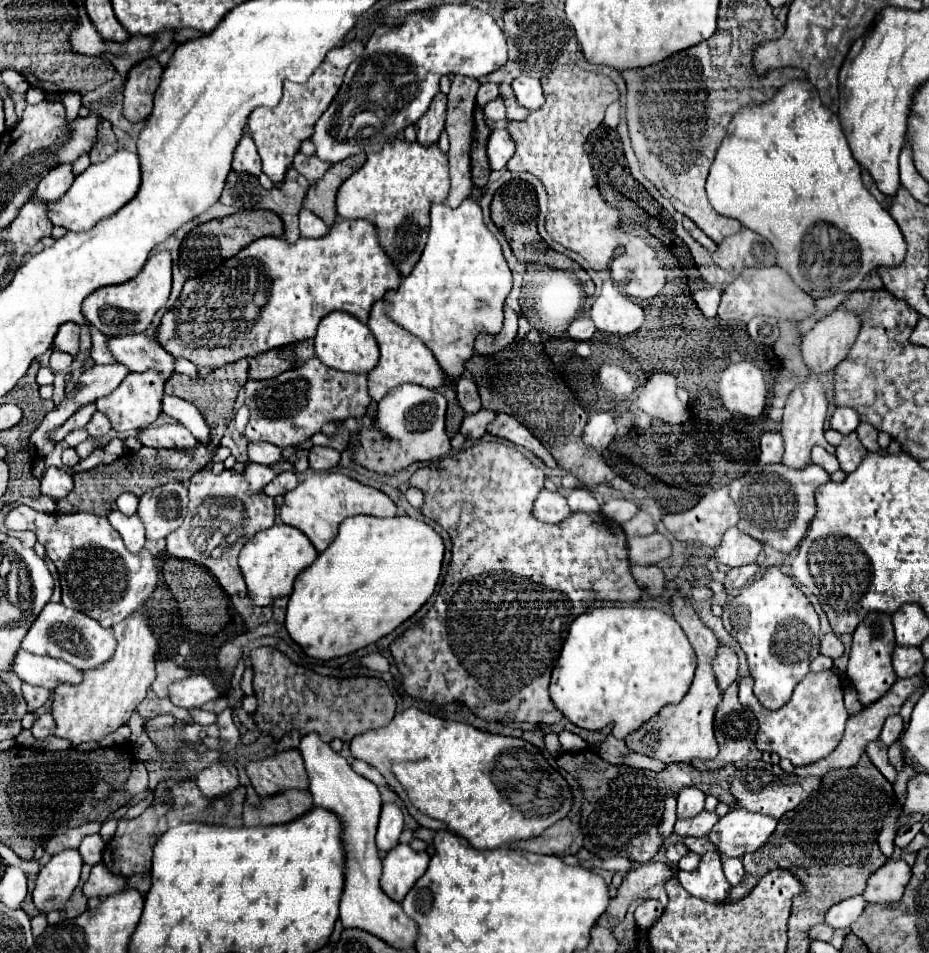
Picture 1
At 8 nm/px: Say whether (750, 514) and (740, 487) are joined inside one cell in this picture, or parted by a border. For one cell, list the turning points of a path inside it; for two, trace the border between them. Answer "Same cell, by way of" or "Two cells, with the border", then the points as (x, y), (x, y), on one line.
Same cell, by way of (745, 499)

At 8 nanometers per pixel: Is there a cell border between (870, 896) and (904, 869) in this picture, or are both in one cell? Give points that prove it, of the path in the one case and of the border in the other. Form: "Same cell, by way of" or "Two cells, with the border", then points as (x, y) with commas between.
Same cell, by way of (895, 880)

